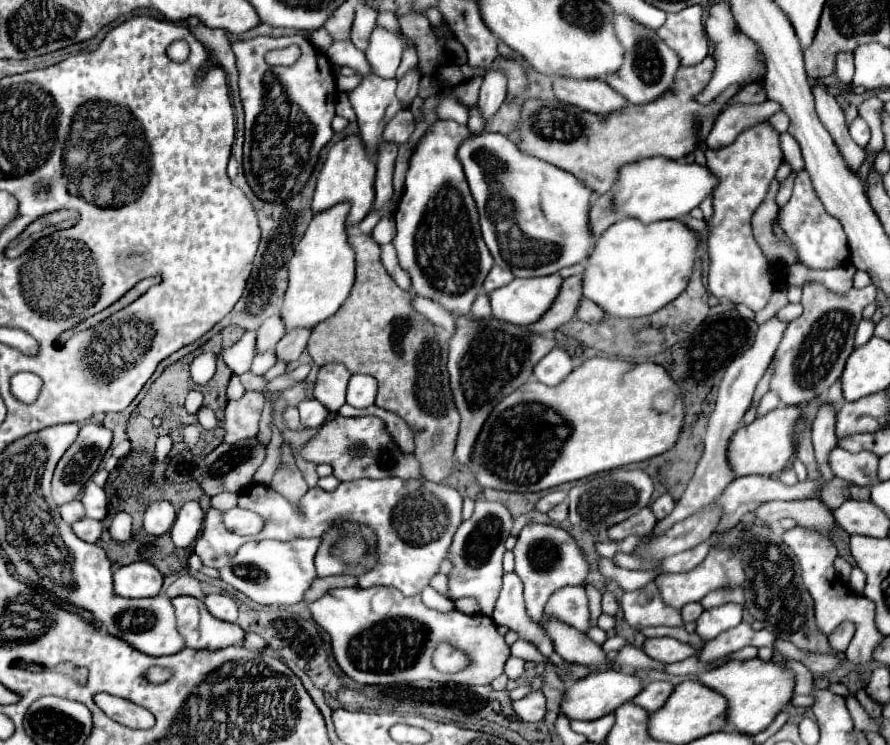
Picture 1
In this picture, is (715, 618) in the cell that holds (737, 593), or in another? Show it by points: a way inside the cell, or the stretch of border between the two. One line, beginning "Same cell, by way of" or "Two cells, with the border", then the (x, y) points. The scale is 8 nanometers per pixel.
Two cells, with the border (704, 609), (710, 610), (711, 608), (722, 606), (727, 602), (736, 602), (740, 605), (744, 605)

